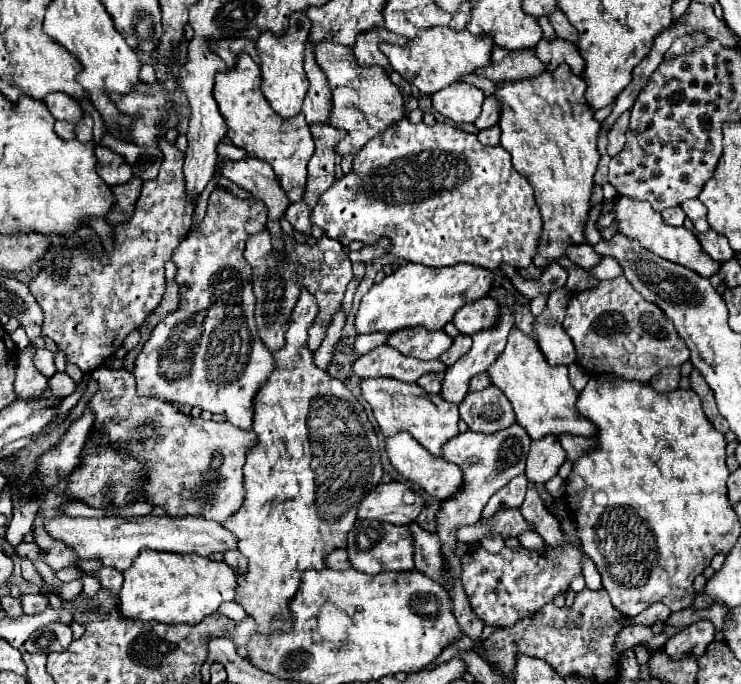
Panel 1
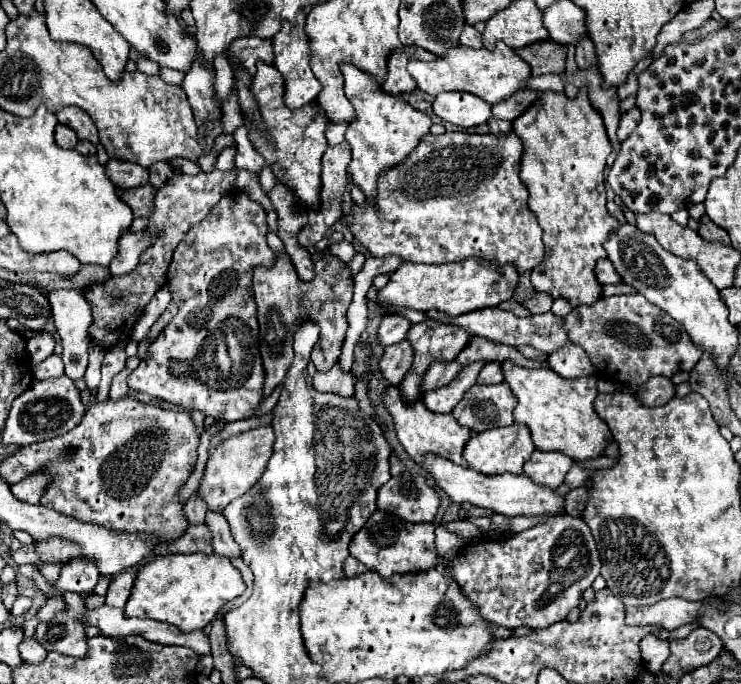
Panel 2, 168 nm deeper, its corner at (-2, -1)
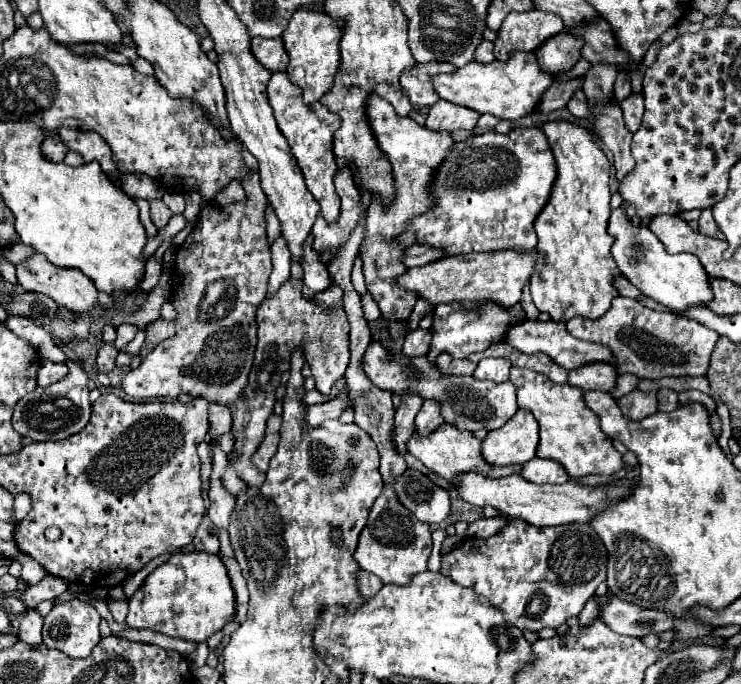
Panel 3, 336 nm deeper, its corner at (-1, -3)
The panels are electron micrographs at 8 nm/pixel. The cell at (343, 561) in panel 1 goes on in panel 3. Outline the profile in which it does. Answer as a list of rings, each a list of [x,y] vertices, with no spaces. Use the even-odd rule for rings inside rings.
[[[361,570],[359,572],[359,578],[357,578],[357,582],[359,582],[359,590],[361,590],[361,596],[363,598],[373,598],[381,588],[383,588],[383,582],[377,578],[377,576],[373,576],[371,572],[365,572],[365,570]]]

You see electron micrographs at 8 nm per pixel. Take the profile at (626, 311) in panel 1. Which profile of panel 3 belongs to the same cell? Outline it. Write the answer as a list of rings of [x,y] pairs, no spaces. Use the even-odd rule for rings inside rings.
[[[617,296],[613,306],[599,320],[573,318],[567,322],[573,336],[605,344],[617,358],[619,374],[635,374],[639,378],[663,378],[663,376],[705,376],[711,360],[711,352],[719,340],[719,334],[703,324],[677,316],[663,314],[645,308],[637,300]]]

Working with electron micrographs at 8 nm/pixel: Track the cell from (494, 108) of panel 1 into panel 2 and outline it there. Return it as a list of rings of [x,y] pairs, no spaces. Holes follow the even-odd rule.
[[[520,90],[518,94],[506,98],[506,102],[498,102],[498,106],[492,106],[492,116],[500,120],[514,120],[534,102],[536,94],[536,90]]]

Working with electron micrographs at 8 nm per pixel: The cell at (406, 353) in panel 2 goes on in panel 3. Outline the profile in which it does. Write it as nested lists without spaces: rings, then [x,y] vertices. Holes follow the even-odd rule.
[[[421,328],[409,332],[405,338],[405,344],[403,344],[403,352],[407,356],[413,356],[413,358],[429,352],[429,340],[431,340],[429,332],[431,330],[421,330]]]

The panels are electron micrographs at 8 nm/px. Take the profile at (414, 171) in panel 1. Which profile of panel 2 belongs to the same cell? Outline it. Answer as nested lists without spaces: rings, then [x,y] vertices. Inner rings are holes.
[[[444,132],[440,136],[426,134],[400,166],[382,170],[376,184],[376,196],[362,206],[352,204],[350,208],[344,208],[342,220],[354,238],[378,258],[396,254],[404,262],[422,264],[482,258],[496,264],[514,264],[518,272],[532,270],[544,258],[544,242],[538,220],[528,208],[528,190],[518,176],[520,156],[522,142],[514,132],[500,136],[468,132]]]

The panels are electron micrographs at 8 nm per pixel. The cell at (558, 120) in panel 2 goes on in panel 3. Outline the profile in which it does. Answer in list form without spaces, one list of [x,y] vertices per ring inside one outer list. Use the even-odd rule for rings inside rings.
[[[547,122],[543,126],[543,132],[547,134],[547,140],[551,144],[551,150],[557,160],[557,180],[553,186],[553,196],[549,198],[547,206],[535,220],[535,232],[539,238],[539,252],[545,254],[545,264],[539,274],[533,274],[531,278],[531,296],[535,306],[541,312],[547,312],[551,320],[557,322],[569,322],[575,316],[585,316],[595,320],[597,316],[603,316],[611,304],[613,298],[617,298],[617,290],[613,286],[613,280],[621,276],[613,256],[613,236],[607,234],[607,220],[611,214],[609,200],[609,160],[601,152],[601,148],[593,142],[593,136],[571,122]]]

